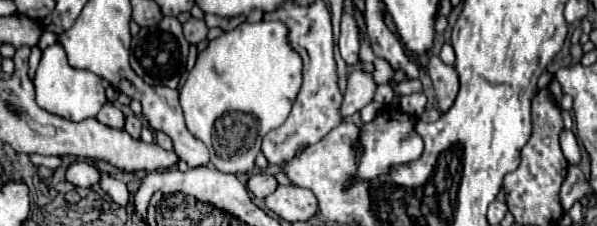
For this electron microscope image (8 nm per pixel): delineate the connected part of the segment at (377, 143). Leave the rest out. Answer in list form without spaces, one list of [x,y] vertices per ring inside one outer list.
[[[386,109],[374,121],[362,125],[360,143],[364,147],[364,155],[362,155],[362,161],[360,161],[360,167],[358,167],[358,175],[362,179],[374,179],[380,173],[386,173],[390,169],[390,165],[410,163],[410,161],[416,161],[422,155],[424,143],[414,133],[414,121],[416,121],[414,117],[410,117],[402,111]]]

